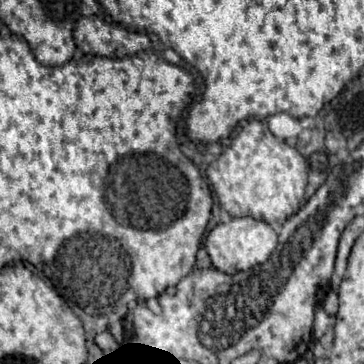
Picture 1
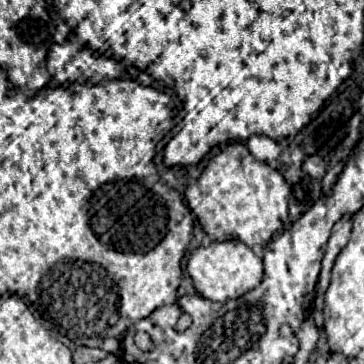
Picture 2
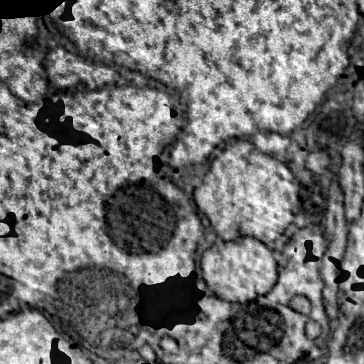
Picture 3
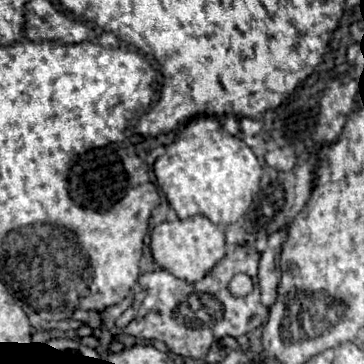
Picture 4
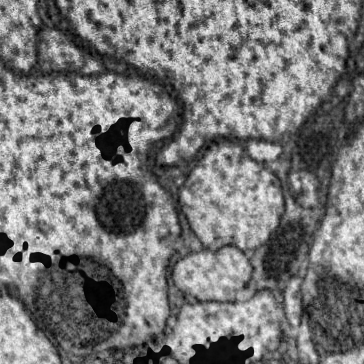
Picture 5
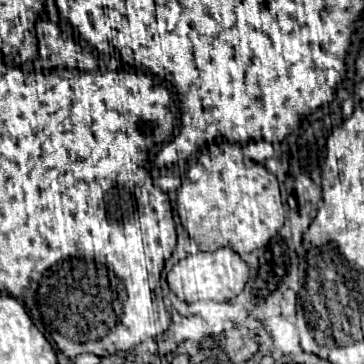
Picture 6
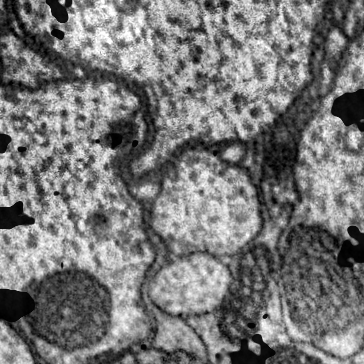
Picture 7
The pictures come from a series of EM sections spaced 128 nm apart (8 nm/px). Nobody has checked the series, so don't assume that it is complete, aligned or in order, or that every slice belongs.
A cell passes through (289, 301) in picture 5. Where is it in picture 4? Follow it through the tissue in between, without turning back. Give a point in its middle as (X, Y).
(269, 274)

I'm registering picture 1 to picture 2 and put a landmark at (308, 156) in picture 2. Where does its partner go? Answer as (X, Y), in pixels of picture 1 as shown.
(327, 138)

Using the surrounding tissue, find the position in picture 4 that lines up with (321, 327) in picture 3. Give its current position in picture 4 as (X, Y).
(264, 314)

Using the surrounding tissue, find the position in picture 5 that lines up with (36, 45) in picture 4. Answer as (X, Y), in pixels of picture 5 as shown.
(55, 81)

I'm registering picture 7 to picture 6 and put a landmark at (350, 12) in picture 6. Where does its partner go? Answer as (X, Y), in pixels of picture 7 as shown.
(315, 6)

